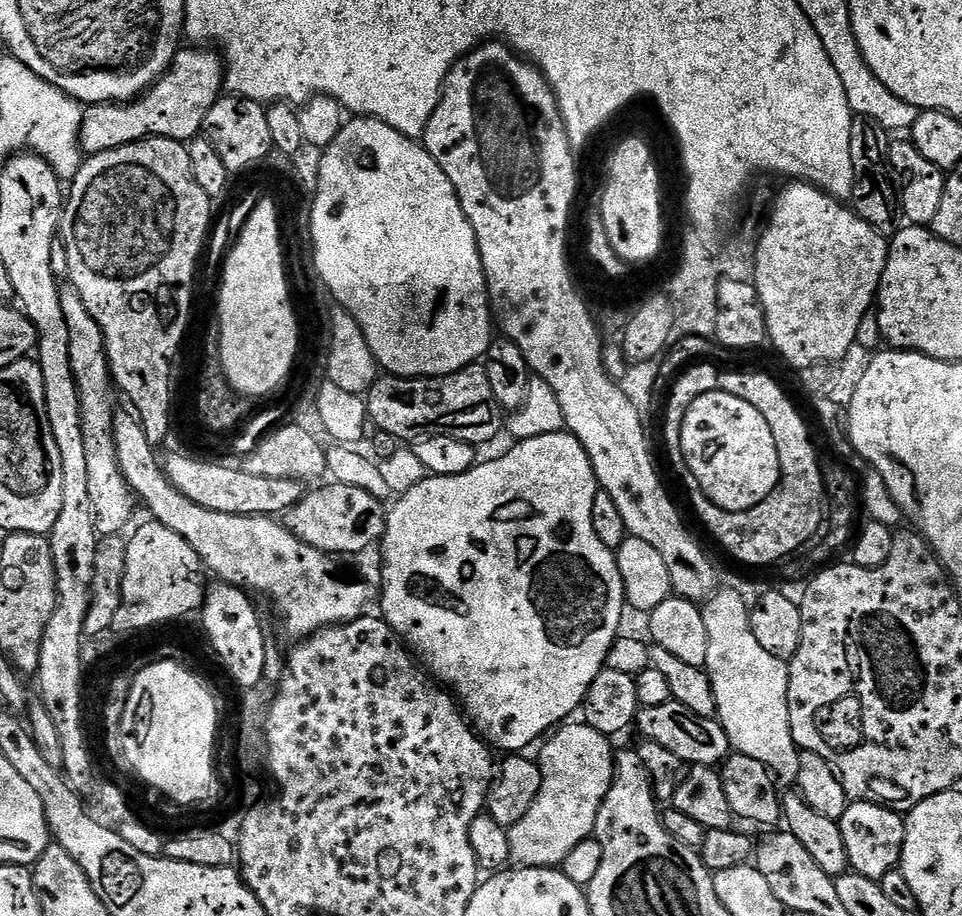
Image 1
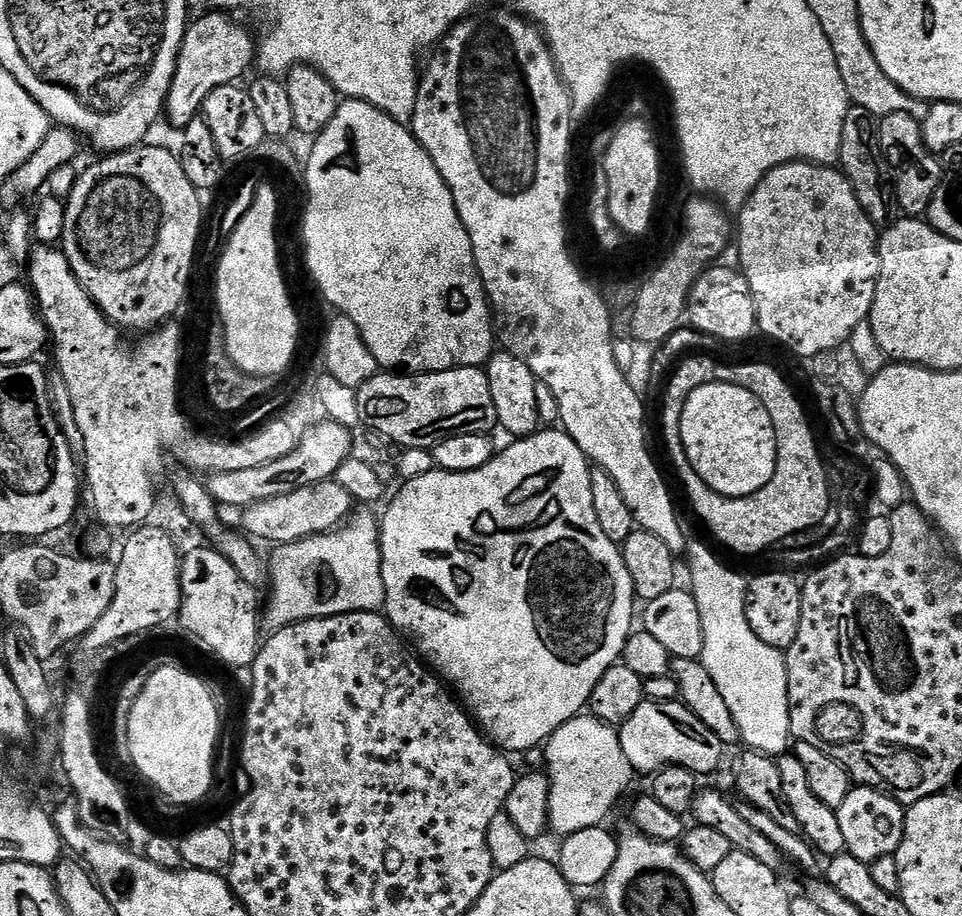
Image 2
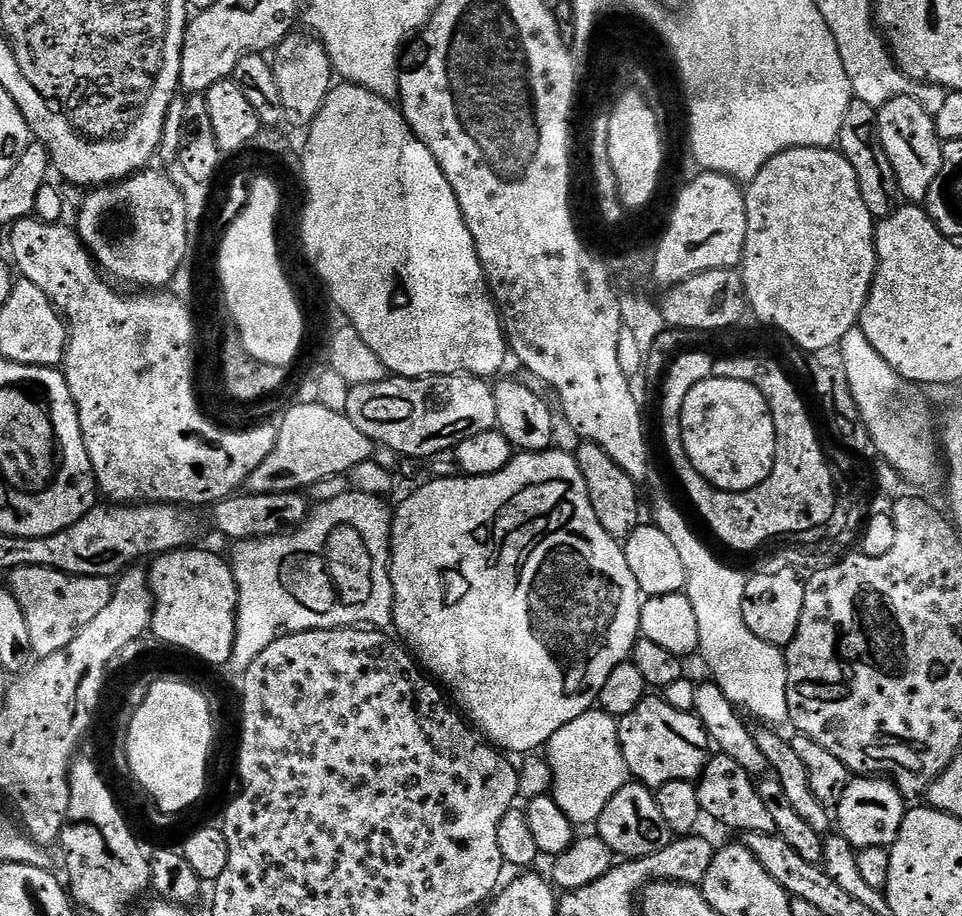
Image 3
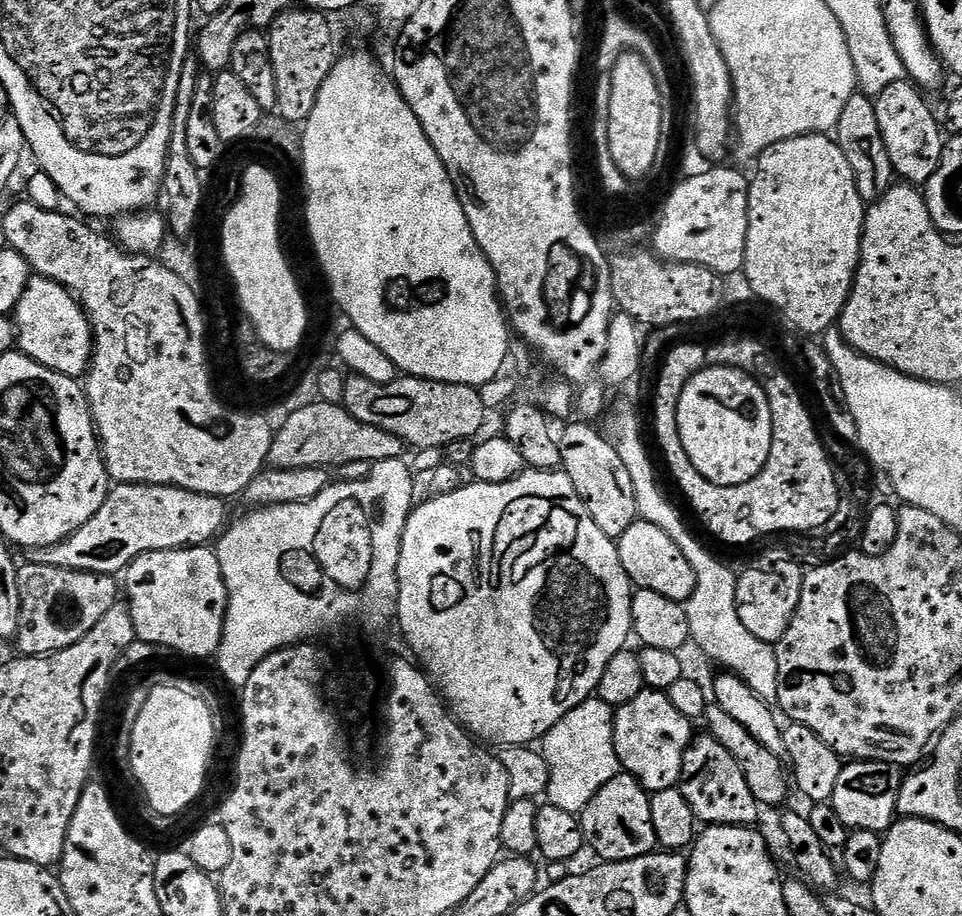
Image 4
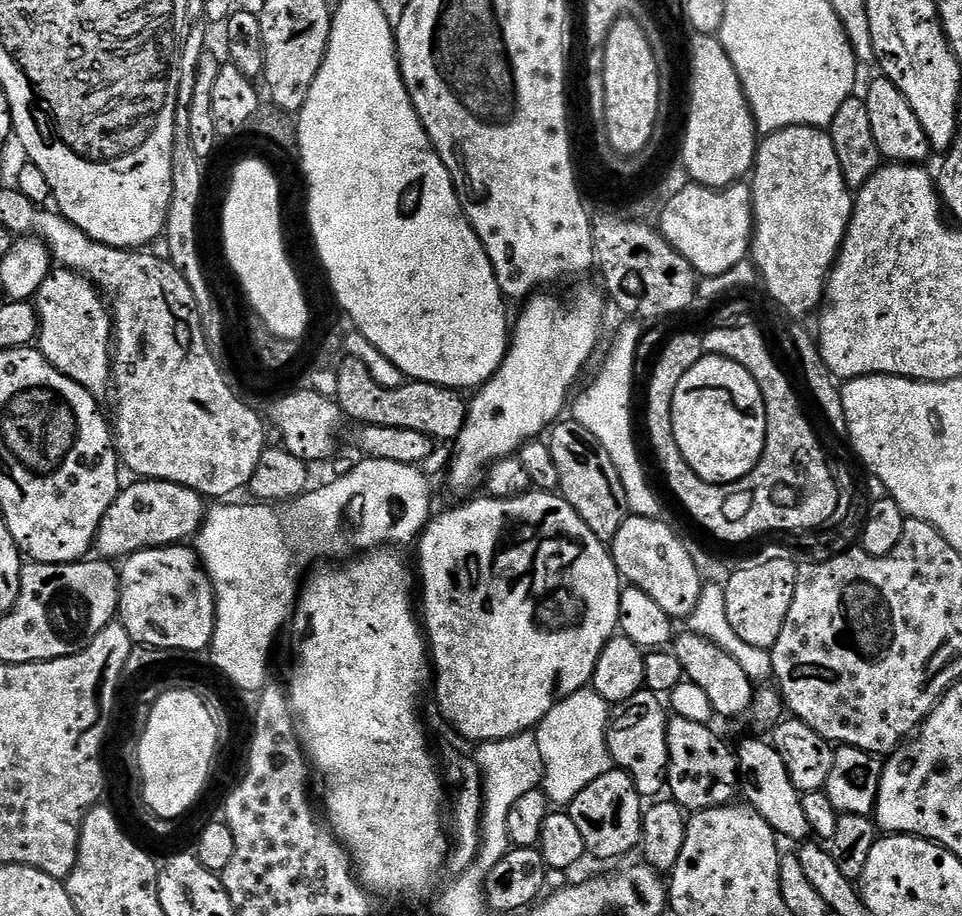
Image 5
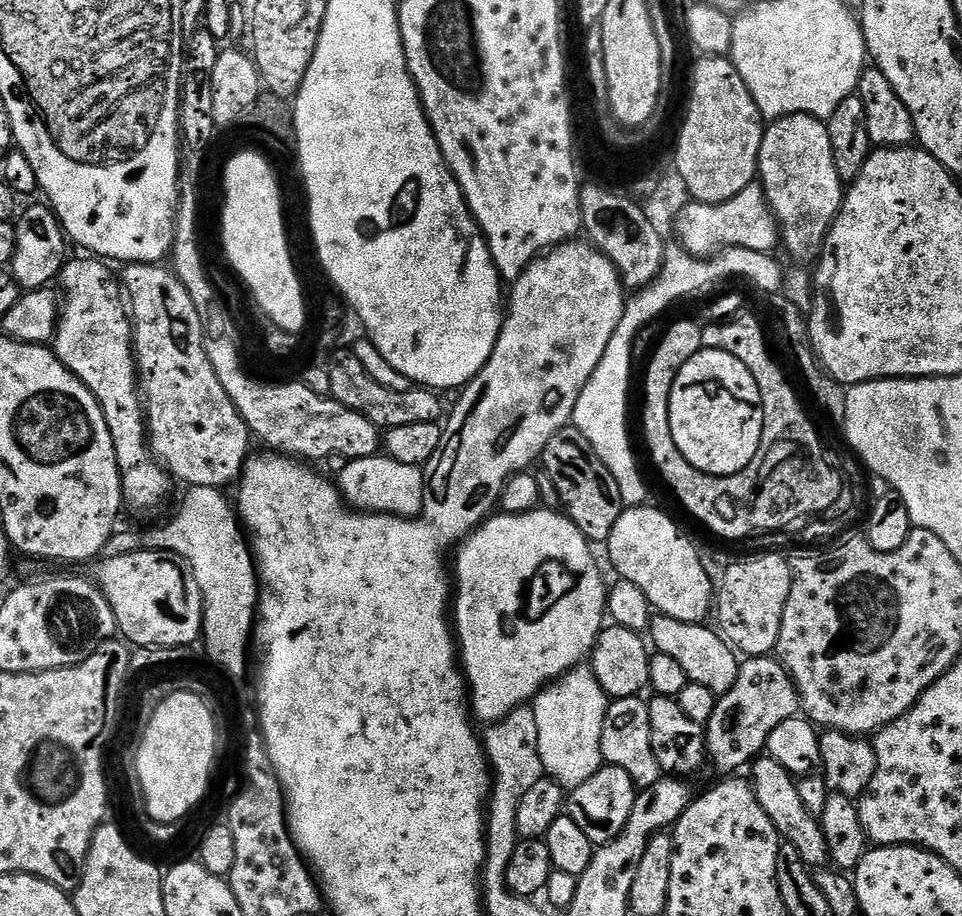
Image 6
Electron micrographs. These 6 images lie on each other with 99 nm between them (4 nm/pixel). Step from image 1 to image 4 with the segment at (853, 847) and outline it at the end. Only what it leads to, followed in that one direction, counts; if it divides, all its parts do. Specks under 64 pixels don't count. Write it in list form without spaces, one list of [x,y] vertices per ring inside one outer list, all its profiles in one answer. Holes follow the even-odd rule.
[[[852,760],[845,763],[830,801],[832,809],[849,830],[885,833],[897,819],[896,799],[900,793],[902,772],[897,765],[877,760]]]

